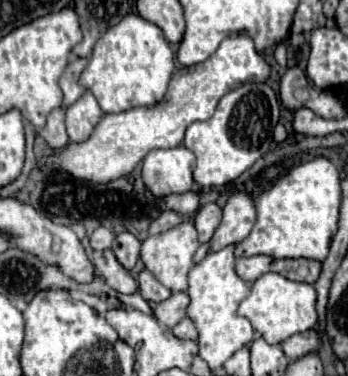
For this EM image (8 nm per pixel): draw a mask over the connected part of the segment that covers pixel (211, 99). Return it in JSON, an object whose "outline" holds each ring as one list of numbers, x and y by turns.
{"outline":[[246,33,230,35,220,43,220,49,204,63,182,67,170,79,168,91,160,103,148,107,128,109,118,115,104,115,96,125,94,135,80,145,68,143,60,153,48,149,44,141,36,139,36,157,42,167,68,169,74,177,84,181,112,181,132,173,132,169,154,149,176,147,184,139,184,131,194,121,206,121,216,111,218,101,244,83,264,83,270,77,270,65,264,55,256,51,254,41]]}

